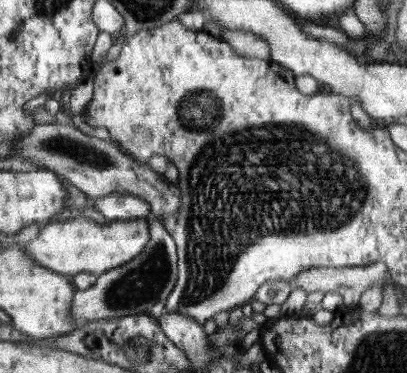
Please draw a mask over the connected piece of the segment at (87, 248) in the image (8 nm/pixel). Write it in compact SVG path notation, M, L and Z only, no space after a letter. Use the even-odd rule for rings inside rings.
M89 217L62 218L42 226L35 240L24 244L24 252L36 264L74 277L81 273L91 273L97 278L110 270L134 261L150 241L150 219L114 219L104 225Z

